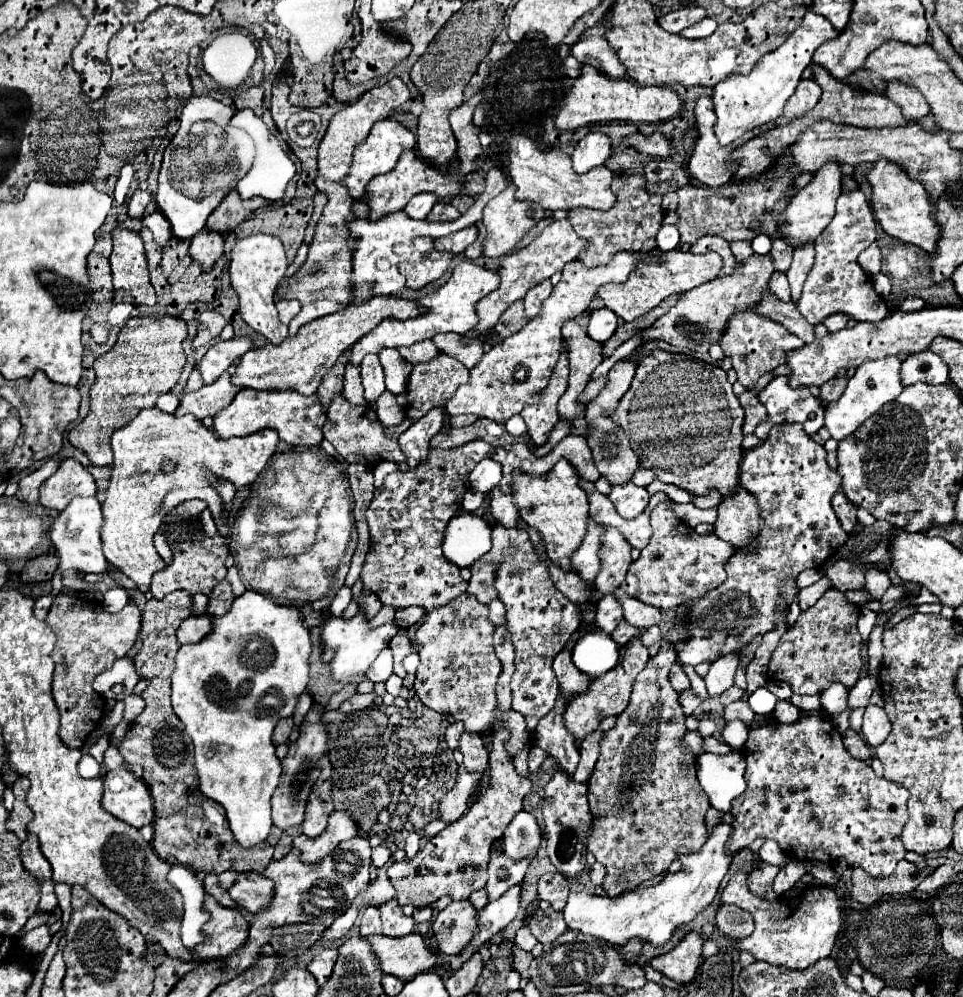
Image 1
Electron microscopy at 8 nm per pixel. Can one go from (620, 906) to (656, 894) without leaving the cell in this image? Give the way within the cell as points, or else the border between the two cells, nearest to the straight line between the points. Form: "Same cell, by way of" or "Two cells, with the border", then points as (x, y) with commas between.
Same cell, by way of (639, 908)

